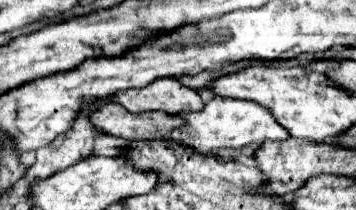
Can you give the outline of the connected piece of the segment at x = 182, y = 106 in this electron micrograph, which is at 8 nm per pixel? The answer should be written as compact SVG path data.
M157 80L149 88L133 88L129 92L117 92L115 102L125 106L129 112L139 114L147 110L161 110L167 114L181 114L191 110L201 110L205 104L199 92L183 86L179 80Z

